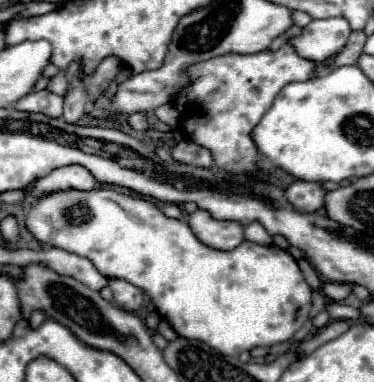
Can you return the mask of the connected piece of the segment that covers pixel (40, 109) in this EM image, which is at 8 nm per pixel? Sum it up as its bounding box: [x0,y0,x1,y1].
[16,91,64,117]

